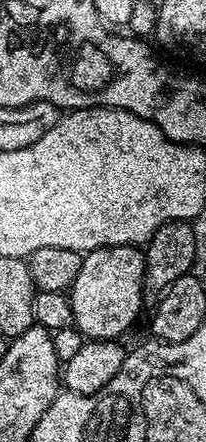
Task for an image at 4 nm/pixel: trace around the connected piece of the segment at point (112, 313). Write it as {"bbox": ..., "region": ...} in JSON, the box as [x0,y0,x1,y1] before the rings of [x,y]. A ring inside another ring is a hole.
{"bbox":[67,244,145,340],"region":[[[120,244],[84,253],[79,278],[67,293],[73,324],[88,339],[117,340],[136,322],[144,292],[145,254],[140,247]]]}

